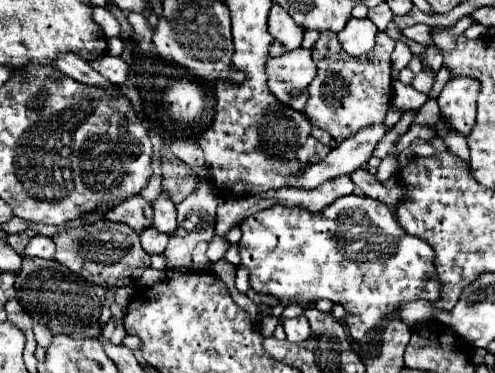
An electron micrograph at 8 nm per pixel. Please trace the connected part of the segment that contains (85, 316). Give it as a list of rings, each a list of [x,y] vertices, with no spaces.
[[[24,257],[20,273],[16,275],[16,297],[26,307],[36,323],[46,325],[54,335],[66,333],[74,339],[98,337],[100,335],[100,299],[94,293],[92,285],[86,283],[80,275],[72,273],[54,259],[34,259]]]

